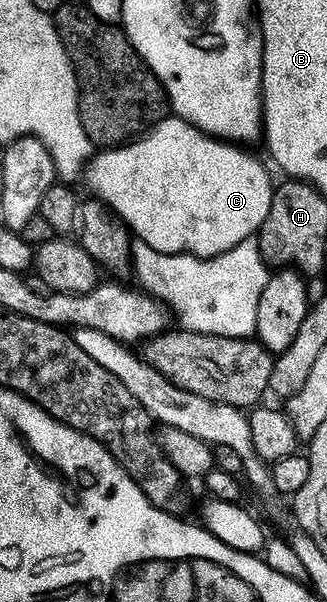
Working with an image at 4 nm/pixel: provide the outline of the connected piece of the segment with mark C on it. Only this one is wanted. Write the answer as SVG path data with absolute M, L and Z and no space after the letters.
M166 115L160 121L155 122L147 133L127 142L121 143L115 147L105 148L97 152L95 156L87 162L86 177L88 173L88 185L93 189L95 196L108 206L111 212L115 213L119 220L128 226L129 230L139 240L145 241L154 251L163 253L193 253L196 257L216 257L220 253L225 253L234 248L238 243L242 243L246 238L259 234L262 223L270 211L272 202L272 191L274 180L268 174L268 169L252 153L247 153L247 148L241 147L236 143L229 143L214 137L208 136L200 129L195 129L188 121L183 121L175 115Z

